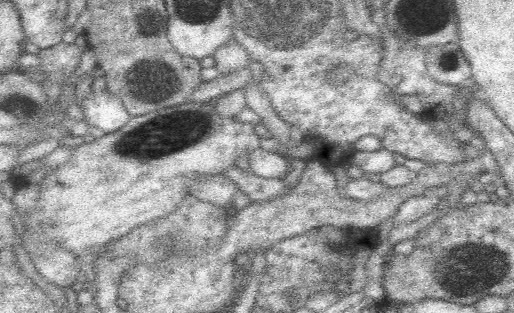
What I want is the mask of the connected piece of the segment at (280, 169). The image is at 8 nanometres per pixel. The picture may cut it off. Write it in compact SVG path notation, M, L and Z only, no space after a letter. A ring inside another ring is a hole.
M258 146L247 155L249 170L256 176L282 179L288 173L290 157L283 151L271 152Z

